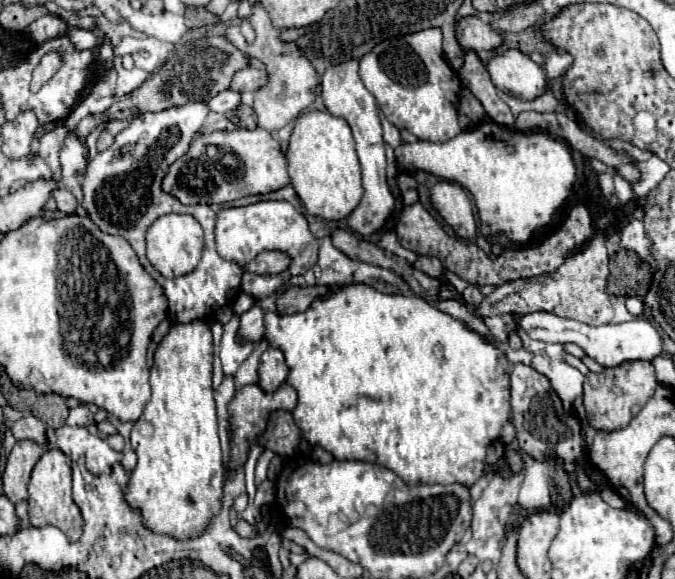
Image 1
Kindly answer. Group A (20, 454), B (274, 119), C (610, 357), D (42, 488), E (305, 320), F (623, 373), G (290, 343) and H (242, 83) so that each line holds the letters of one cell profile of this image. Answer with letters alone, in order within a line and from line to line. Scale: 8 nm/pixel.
A
B
C
D
E G
F
H

